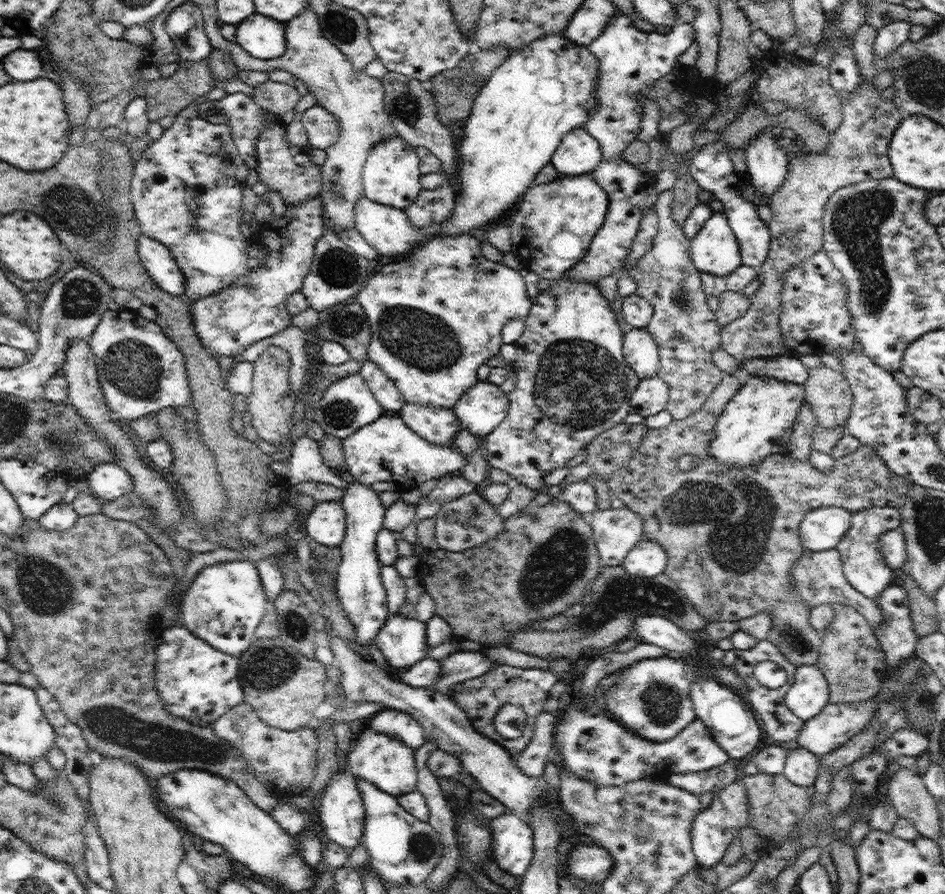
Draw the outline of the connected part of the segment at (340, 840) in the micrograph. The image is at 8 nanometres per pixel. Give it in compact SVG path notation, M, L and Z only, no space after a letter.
M348 770L339 773L340 777L327 785L319 800L319 820L330 841L342 846L349 853L352 849L363 845L366 811L362 795L356 786L355 776Z

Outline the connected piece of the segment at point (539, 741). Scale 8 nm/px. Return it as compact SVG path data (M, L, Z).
M542 710L535 722L532 738L519 754L517 767L531 777L541 777L547 765L548 752L554 748L555 725L554 713Z

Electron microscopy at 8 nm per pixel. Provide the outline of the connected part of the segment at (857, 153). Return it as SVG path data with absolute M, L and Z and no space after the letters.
M864 22L853 36L854 54L863 81L857 90L843 96L842 123L836 132L832 132L829 147L821 152L809 152L801 159L795 157L790 160L786 180L770 198L768 204L772 218L767 225L771 232L771 243L766 260L758 268L760 287L750 297L751 305L746 314L722 327L720 332L721 348L738 363L752 358L785 355L779 326L785 272L823 249L823 214L829 196L851 184L894 176L888 149L892 135L903 119L895 102L886 101L872 85L872 78L878 73L873 58L876 35L877 30Z

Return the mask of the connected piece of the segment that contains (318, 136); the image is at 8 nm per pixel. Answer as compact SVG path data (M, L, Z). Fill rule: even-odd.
M314 105L305 110L300 122L306 129L309 144L312 148L326 150L339 137L336 117L321 106Z

